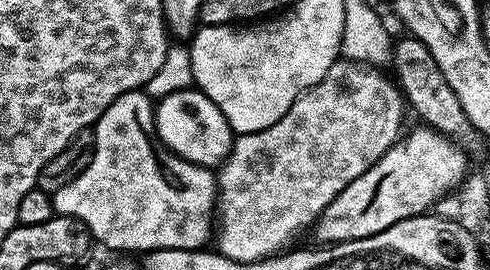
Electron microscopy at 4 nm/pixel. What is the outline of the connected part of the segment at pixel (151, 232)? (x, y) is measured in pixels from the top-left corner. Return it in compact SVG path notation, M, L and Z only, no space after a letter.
M129 90L127 94L115 100L99 116L97 122L92 127L94 132L92 164L88 164L88 168L84 168L84 172L80 172L80 176L76 176L76 180L72 180L72 184L64 184L64 188L60 188L60 192L56 192L52 196L55 215L63 218L75 218L83 222L90 229L90 234L99 247L102 245L107 246L110 250L142 250L141 252L149 252L151 250L200 250L209 243L206 242L209 238L211 241L212 235L215 233L216 207L219 205L218 183L216 181L215 171L205 166L197 166L180 156L176 156L162 143L158 138L158 129L154 123L155 109L156 106L152 98L150 102L149 96L142 90Z

